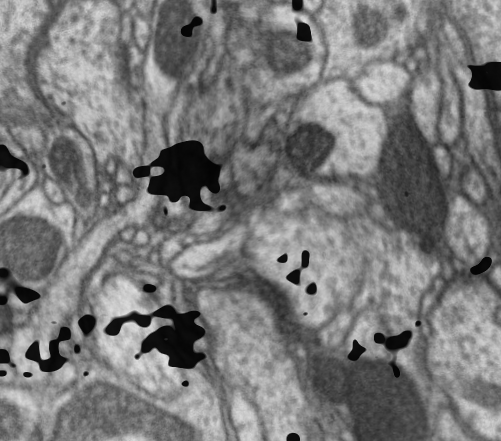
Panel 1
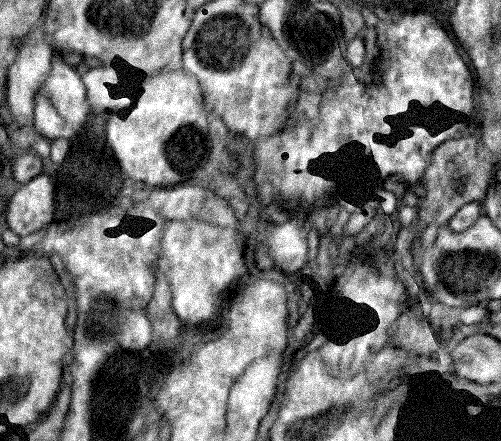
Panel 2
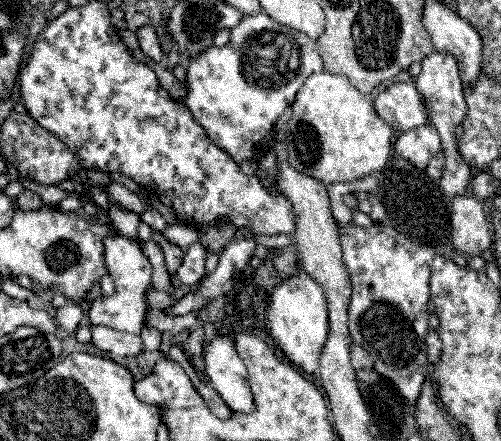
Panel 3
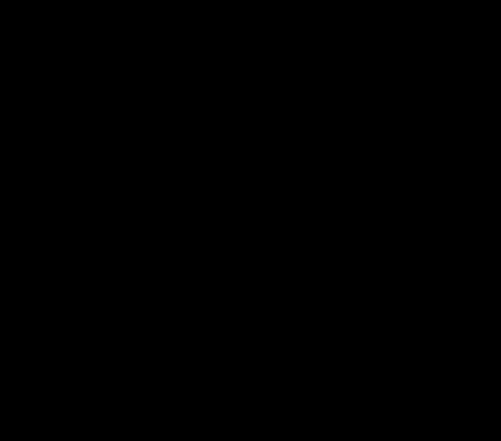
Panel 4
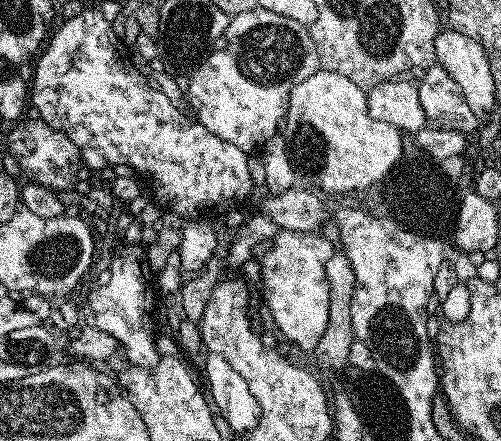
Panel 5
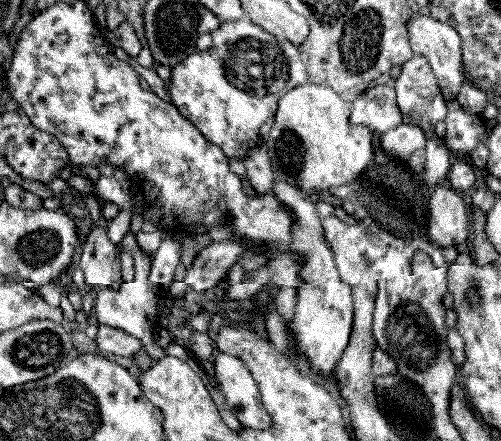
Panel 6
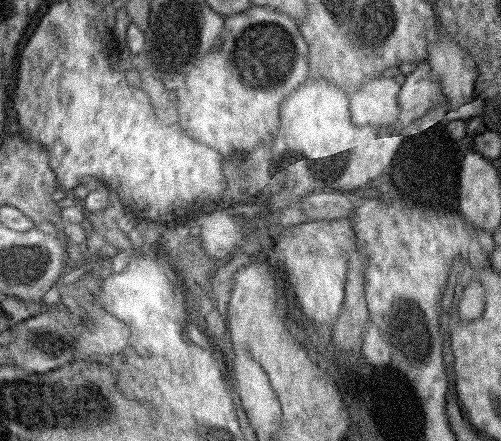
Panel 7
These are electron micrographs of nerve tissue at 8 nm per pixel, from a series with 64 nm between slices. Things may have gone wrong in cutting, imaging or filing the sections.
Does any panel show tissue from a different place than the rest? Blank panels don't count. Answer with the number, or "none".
none

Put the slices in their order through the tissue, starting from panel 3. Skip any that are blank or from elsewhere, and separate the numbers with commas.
3, 6, 5, 7, 2, 1

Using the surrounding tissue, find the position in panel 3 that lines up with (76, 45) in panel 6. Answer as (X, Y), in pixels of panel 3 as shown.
(94, 49)

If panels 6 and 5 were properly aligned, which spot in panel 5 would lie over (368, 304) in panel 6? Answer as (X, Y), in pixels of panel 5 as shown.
(346, 303)

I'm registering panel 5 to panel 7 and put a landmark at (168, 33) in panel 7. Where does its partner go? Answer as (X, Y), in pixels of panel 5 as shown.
(176, 36)

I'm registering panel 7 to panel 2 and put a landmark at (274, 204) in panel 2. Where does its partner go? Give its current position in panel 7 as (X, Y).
(200, 211)

